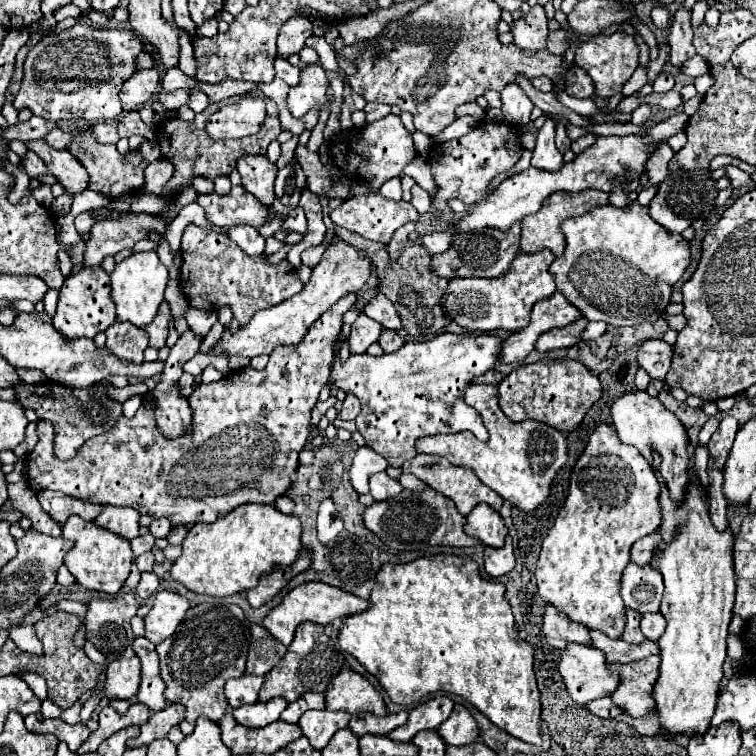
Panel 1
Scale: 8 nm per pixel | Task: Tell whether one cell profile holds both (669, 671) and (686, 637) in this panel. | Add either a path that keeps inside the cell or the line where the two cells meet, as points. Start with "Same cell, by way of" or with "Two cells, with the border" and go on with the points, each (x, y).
Same cell, by way of (682, 654)

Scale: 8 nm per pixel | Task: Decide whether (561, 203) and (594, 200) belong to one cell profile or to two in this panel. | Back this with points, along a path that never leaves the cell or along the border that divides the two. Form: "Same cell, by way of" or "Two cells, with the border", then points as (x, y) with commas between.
Same cell, by way of (578, 201)

